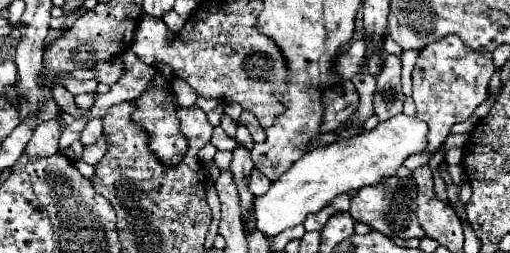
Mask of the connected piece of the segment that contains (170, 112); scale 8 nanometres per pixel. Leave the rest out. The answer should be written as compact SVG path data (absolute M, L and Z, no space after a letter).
M154 86L148 88L140 98L136 98L136 110L132 114L132 120L148 134L150 138L150 150L152 154L156 154L156 158L164 164L164 166L176 166L186 150L188 150L188 140L186 136L180 132L180 118L176 116L176 110L180 108L180 104L176 102L176 94L170 86Z

